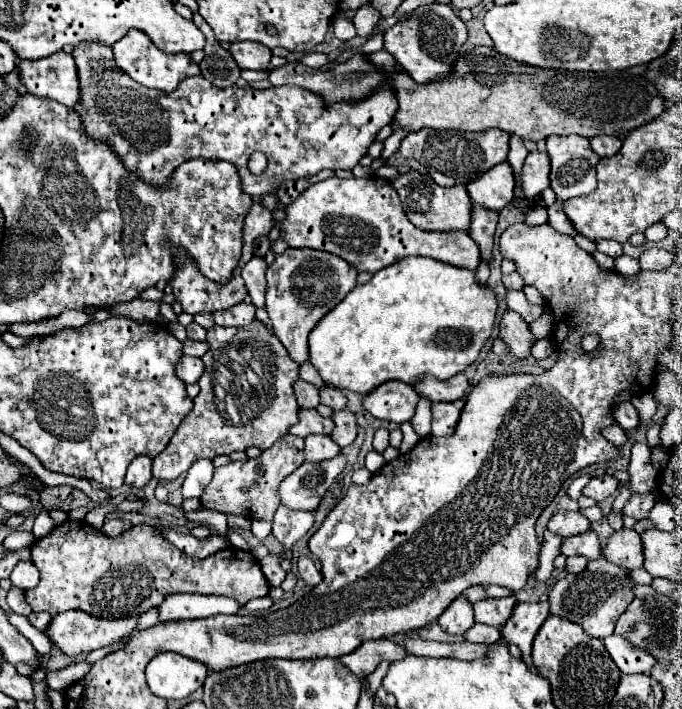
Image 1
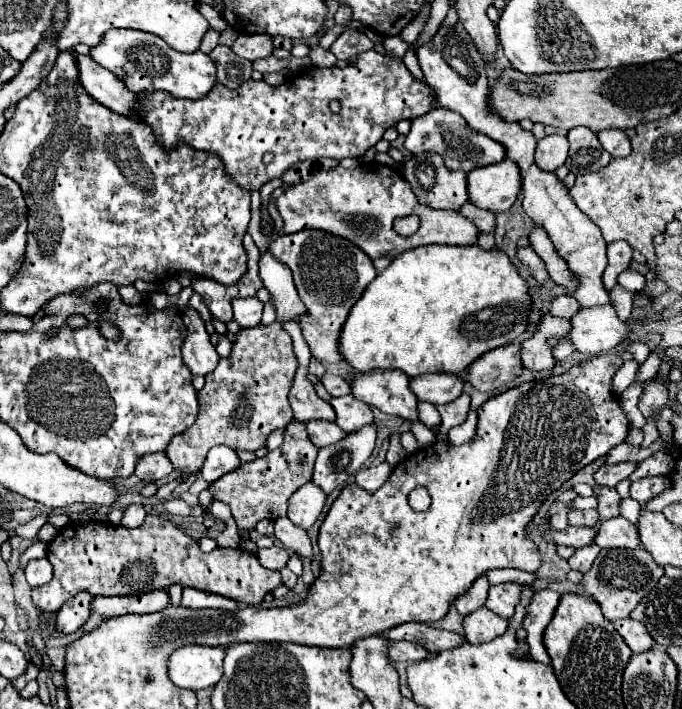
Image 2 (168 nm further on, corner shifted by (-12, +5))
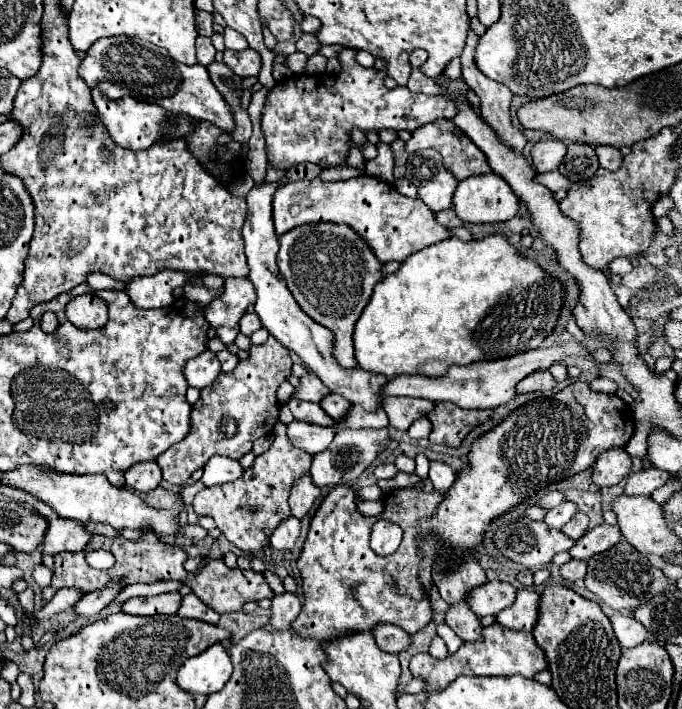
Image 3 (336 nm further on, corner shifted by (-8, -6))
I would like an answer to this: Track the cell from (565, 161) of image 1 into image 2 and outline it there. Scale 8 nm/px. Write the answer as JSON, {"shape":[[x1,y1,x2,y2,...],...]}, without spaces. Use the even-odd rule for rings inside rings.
{"shape":[[574,127,568,133,570,153,566,167,574,173,590,173,608,165,610,155,604,153,598,137,588,127]]}

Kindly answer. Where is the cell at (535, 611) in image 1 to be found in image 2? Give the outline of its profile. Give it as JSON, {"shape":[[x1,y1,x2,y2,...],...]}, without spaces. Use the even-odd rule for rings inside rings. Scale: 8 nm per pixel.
{"shape":[[536,589,536,597,532,597,532,601,528,603,528,613,522,621,522,627,528,633,526,641,530,645,530,655,540,663,550,663,550,657,542,643,542,635,556,611,558,601,560,601,560,593,552,589]]}

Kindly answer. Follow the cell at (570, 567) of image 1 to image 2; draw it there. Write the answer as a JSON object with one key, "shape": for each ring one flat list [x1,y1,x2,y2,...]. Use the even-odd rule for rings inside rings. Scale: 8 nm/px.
{"shape":[[592,543,592,545,580,547,580,549,568,559,568,563,570,563,570,567,572,567,574,571,586,573,586,571,590,571,590,567,592,567,592,563,594,563,594,559,596,559,598,553,600,553,600,547]]}

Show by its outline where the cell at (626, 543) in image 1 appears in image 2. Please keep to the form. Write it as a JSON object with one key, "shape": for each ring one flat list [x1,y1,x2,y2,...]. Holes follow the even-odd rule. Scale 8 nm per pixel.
{"shape":[[612,517,612,519,602,521,596,531,594,543,602,549,614,549,614,547,636,549,636,547,640,547,636,525,632,525,624,517]]}

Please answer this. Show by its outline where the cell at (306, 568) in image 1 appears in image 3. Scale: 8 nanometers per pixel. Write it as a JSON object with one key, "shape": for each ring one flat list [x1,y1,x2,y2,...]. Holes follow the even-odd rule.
{"shape":[[290,516,270,536,270,546,274,550,278,550,278,552,290,552,294,548,294,544,296,544,298,536,300,536,300,520,296,520,296,518]]}

